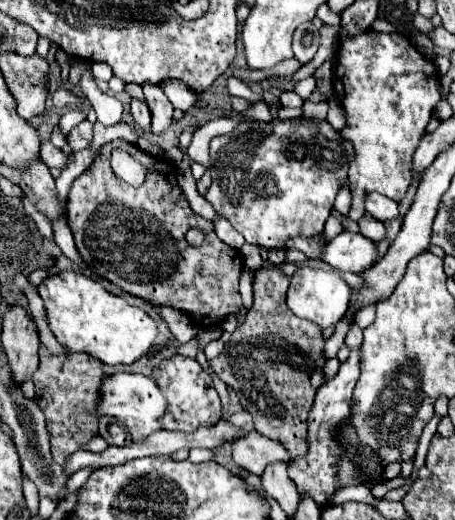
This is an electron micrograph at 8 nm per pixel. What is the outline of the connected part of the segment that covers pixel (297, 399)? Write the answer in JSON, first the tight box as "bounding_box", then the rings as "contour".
{"bounding_box":[208,267,326,457],"contour":[[[264,267],[256,271],[254,279],[254,305],[246,313],[246,319],[242,325],[236,327],[236,331],[230,335],[230,341],[224,345],[222,353],[208,361],[208,367],[214,375],[218,375],[230,389],[234,389],[240,395],[242,407],[252,415],[254,429],[260,435],[266,435],[270,439],[276,439],[280,443],[286,443],[286,449],[292,453],[292,457],[304,455],[306,451],[306,417],[312,407],[314,395],[318,387],[322,385],[322,367],[326,359],[322,357],[322,331],[320,327],[312,325],[310,321],[304,321],[292,311],[288,311],[284,303],[284,295],[288,289],[290,279],[280,273],[274,267]]]}

